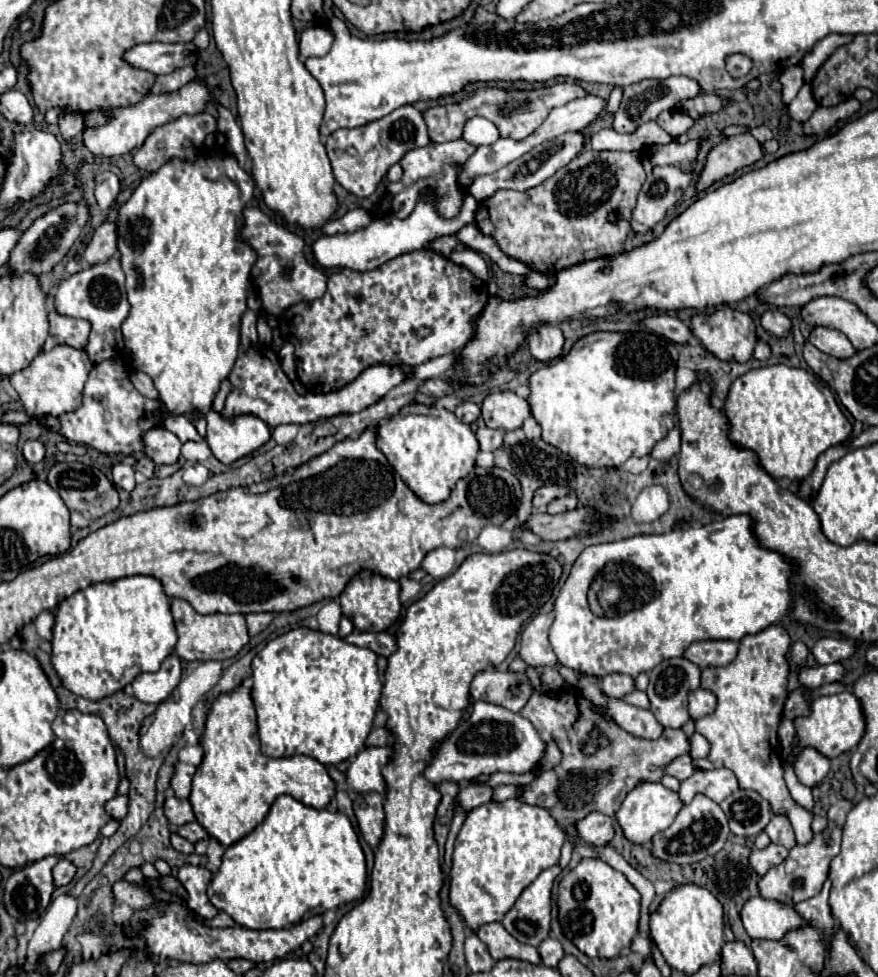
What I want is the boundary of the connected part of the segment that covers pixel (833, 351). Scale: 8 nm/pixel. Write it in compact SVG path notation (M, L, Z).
M826 326L812 328L808 342L814 344L820 352L830 354L834 358L850 358L850 356L856 354L852 342L842 332L826 328Z

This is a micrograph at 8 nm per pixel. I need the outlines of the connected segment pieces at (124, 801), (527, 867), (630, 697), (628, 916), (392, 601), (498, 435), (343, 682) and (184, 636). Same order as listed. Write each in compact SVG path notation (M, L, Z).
M120 794L120 796L116 796L116 798L112 798L110 802L108 802L108 814L112 816L112 818L118 818L118 820L122 820L126 814L128 814L128 802L130 802L130 798L124 794Z
M510 798L504 802L490 800L478 808L472 808L464 820L464 826L456 836L450 872L450 902L460 910L466 926L476 932L480 924L500 922L508 912L508 908L512 908L512 904L518 900L520 892L532 880L536 880L536 876L542 870L558 864L564 840L566 840L564 830L558 826L558 822L546 808L530 806L518 798Z
M635 690L627 695L625 695L623 698L621 698L624 702L628 704L632 704L641 708L649 709L650 702L648 699L648 696L646 692Z
M584 858L570 870L558 886L558 920L564 936L576 944L580 952L594 958L616 958L624 950L632 936L638 932L640 894L626 880L626 876L614 870L600 858Z
M362 570L348 582L344 592L340 594L340 606L344 616L348 616L360 632L382 632L400 614L400 584L370 570Z
M478 426L476 428L476 436L480 442L480 450L496 450L502 444L502 430L492 430L488 426Z
M296 628L268 642L252 660L252 680L262 754L270 758L304 754L322 764L338 764L364 750L364 740L372 730L382 690L376 670L376 654L370 648L360 648L344 642L342 638L310 628Z
M172 600L172 616L178 630L176 654L188 662L206 662L206 660L228 660L234 658L246 644L246 620L242 614L198 614L192 604L186 600Z

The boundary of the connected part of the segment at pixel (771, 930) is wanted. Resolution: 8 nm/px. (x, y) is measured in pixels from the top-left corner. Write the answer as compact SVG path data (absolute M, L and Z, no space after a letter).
M752 896L742 908L742 922L750 938L760 940L782 940L788 932L810 926L794 904L780 900L766 900L762 896Z

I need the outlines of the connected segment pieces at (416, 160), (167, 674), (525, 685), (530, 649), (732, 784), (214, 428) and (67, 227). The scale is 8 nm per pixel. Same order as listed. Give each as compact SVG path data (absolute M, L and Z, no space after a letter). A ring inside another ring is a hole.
M458 138L458 140L452 140L452 142L444 142L444 144L434 144L434 142L432 142L432 144L428 144L428 146L414 148L414 150L410 150L410 152L400 160L400 166L404 168L402 180L396 182L396 184L390 184L388 190L390 190L392 194L398 194L400 190L404 190L404 188L408 188L408 186L412 186L414 182L424 180L424 178L446 180L448 190L450 190L450 194L448 194L448 208L446 208L446 210L438 210L438 214L440 214L442 218L448 218L448 220L450 220L450 218L456 218L456 216L460 214L460 210L462 210L464 192L462 192L460 186L456 184L456 170L454 170L454 166L456 166L456 164L464 164L464 160L468 160L474 150L476 150L476 146L472 146L472 144L466 142L464 138Z
M172 654L162 662L158 672L136 676L132 688L138 700L160 704L172 696L180 680L182 680L182 662L176 654Z
M486 668L472 680L472 698L500 704L512 712L520 712L530 700L534 686L526 672Z
M554 612L534 616L520 636L520 658L528 666L554 666L558 662L554 648L548 640Z
M718 768L718 770L696 770L690 778L680 782L680 798L684 804L690 804L692 798L700 792L708 796L714 802L722 802L726 796L738 790L738 780L732 770L728 768Z
M212 410L199 416L208 422L206 442L222 464L232 464L270 440L270 426L256 416L238 416L226 420Z
M78 202L78 204L62 204L56 210L44 214L42 218L38 218L32 224L32 228L28 228L20 236L16 248L12 250L12 254L10 254L12 270L16 274L32 272L36 276L40 276L44 272L50 272L66 256L70 246L76 242L76 238L80 236L82 228L86 224L86 218L88 218L88 210L86 210L86 206L82 202Z

